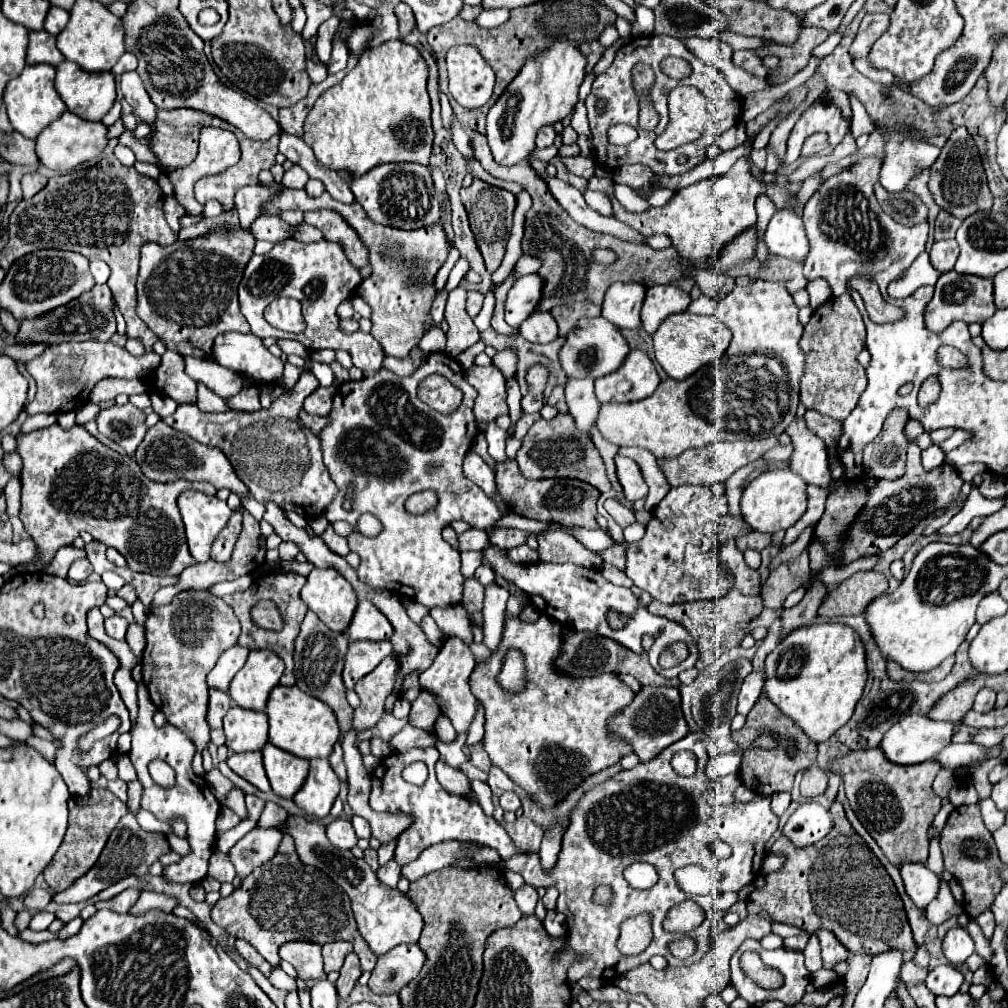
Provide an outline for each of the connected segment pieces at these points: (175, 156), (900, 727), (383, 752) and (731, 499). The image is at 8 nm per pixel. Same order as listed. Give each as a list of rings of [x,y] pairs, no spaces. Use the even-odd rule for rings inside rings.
[[[174,110],[174,112],[158,112],[158,120],[154,122],[154,134],[152,134],[152,148],[154,154],[160,160],[160,168],[174,168],[174,166],[182,166],[182,164],[190,164],[190,160],[196,156],[196,148],[198,148],[198,130],[200,126],[218,126],[224,130],[234,132],[236,128],[232,128],[230,124],[226,124],[224,120],[218,120],[216,116],[206,116],[204,112],[194,112],[194,110]]]
[[[910,714],[898,720],[882,738],[880,746],[886,754],[886,758],[894,764],[920,764],[926,760],[932,760],[944,746],[950,744],[952,738],[952,724],[932,720],[924,714]]]
[[[372,738],[370,746],[372,746],[372,754],[378,758],[386,758],[392,754],[392,746],[388,742],[384,742],[382,738]]]
[[[742,468],[738,470],[728,482],[726,482],[726,498],[728,498],[728,514],[734,516],[734,518],[742,518],[740,514],[740,496],[742,496],[742,490],[740,490],[740,484],[742,480],[748,476],[748,470]]]

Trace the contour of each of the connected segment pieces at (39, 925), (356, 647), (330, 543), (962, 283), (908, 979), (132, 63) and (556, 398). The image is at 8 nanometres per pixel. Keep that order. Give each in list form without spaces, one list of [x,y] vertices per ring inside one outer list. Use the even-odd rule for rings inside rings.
[[[38,912],[38,914],[34,914],[34,918],[30,922],[30,928],[32,930],[46,930],[54,918],[56,916],[50,914],[50,912]]]
[[[388,640],[384,642],[352,642],[348,646],[342,680],[346,688],[354,688],[354,684],[372,672],[386,656],[392,654],[392,644]]]
[[[328,526],[320,538],[322,538],[322,540],[324,540],[324,544],[326,544],[332,552],[336,552],[338,556],[346,556],[346,554],[350,552],[346,538],[344,538],[344,536],[340,536],[340,534],[336,534],[336,532],[332,530],[332,526]]]
[[[948,272],[942,278],[942,288],[946,288],[946,292],[956,298],[956,300],[938,300],[938,284],[934,290],[932,300],[926,304],[924,308],[924,322],[926,328],[930,332],[942,332],[948,324],[962,320],[962,322],[984,322],[990,316],[994,316],[996,306],[994,306],[994,298],[992,298],[992,280],[990,278],[980,278],[980,276],[972,276],[972,274],[958,274],[958,272]]]
[[[906,962],[904,964],[904,968],[902,968],[902,974],[900,974],[900,978],[906,982],[906,984],[922,984],[924,982],[924,978],[926,978],[926,970],[922,970],[922,968],[918,968],[918,966],[914,966],[912,962]]]
[[[126,52],[120,60],[118,60],[118,64],[112,68],[112,74],[122,74],[122,72],[130,72],[130,70],[136,70],[136,56],[134,54],[130,54],[130,52]]]
[[[556,386],[554,390],[552,390],[552,394],[550,394],[550,398],[548,398],[548,404],[552,404],[552,406],[556,406],[558,408],[558,412],[566,412],[566,402],[564,402],[564,388],[562,386]]]

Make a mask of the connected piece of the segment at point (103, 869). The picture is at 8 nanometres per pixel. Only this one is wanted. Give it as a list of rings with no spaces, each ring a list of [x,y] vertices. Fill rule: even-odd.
[[[128,812],[118,826],[114,828],[114,832],[110,834],[98,862],[90,868],[90,872],[86,872],[82,878],[78,878],[70,888],[66,888],[64,892],[58,892],[52,896],[52,902],[56,904],[68,904],[68,902],[86,902],[88,898],[96,896],[100,890],[112,886],[114,882],[126,878],[126,876],[144,876],[148,874],[152,862],[156,862],[162,854],[168,854],[172,848],[168,844],[166,834],[158,834],[158,832],[146,832],[138,826],[136,818]]]

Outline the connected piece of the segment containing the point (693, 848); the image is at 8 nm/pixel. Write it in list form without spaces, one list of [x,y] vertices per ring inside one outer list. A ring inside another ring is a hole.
[[[690,732],[686,734],[682,740],[670,744],[664,752],[660,752],[654,760],[650,762],[640,762],[638,766],[634,766],[632,770],[624,770],[620,774],[616,774],[612,780],[594,786],[590,792],[586,792],[580,800],[580,804],[576,806],[576,810],[572,812],[572,820],[570,826],[564,834],[562,840],[562,850],[558,854],[558,862],[556,868],[550,874],[544,874],[540,870],[540,858],[538,852],[530,852],[530,856],[518,856],[518,860],[510,860],[510,868],[518,872],[526,884],[540,888],[540,886],[556,886],[560,896],[558,896],[558,912],[568,916],[568,938],[566,938],[566,948],[584,954],[582,962],[576,962],[568,968],[568,982],[576,984],[582,976],[596,976],[596,978],[606,978],[606,976],[620,976],[626,970],[630,970],[632,966],[638,966],[642,962],[648,962],[654,954],[660,954],[668,960],[670,966],[686,966],[686,964],[694,964],[698,960],[702,960],[702,956],[708,952],[710,944],[708,944],[708,936],[710,936],[710,920],[704,920],[692,934],[684,934],[684,936],[692,936],[692,940],[698,942],[698,950],[686,958],[686,960],[676,960],[670,954],[670,944],[676,940],[676,936],[666,934],[662,930],[662,920],[668,912],[668,908],[672,908],[674,904],[690,898],[684,890],[678,888],[674,872],[678,868],[690,866],[690,864],[698,864],[704,870],[716,872],[720,874],[720,880],[726,878],[728,882],[728,890],[740,890],[742,886],[754,882],[754,878],[760,874],[760,866],[764,860],[764,852],[766,852],[766,842],[770,840],[770,836],[776,832],[778,828],[778,816],[770,810],[770,796],[756,796],[752,802],[748,804],[740,804],[734,800],[734,788],[738,786],[738,774],[734,776],[726,776],[726,778],[718,778],[718,780],[710,780],[706,776],[706,762],[708,762],[708,752],[706,752],[708,740],[704,732]],[[678,750],[692,750],[698,756],[698,770],[694,776],[690,778],[682,778],[678,776],[672,766],[670,760]],[[722,840],[726,844],[732,846],[732,856],[728,860],[716,860],[714,854],[708,850],[710,842]],[[634,862],[652,862],[658,870],[658,882],[650,888],[650,890],[636,890],[630,888],[628,882],[624,880],[622,872],[626,866],[634,864]],[[600,884],[608,884],[614,890],[614,902],[610,906],[594,906],[592,904],[592,892],[596,886]],[[638,914],[650,914],[650,922],[652,922],[652,942],[650,946],[638,954],[638,956],[624,956],[622,952],[616,948],[616,940],[618,940],[618,926],[620,922],[624,922],[630,916],[638,916]]]

